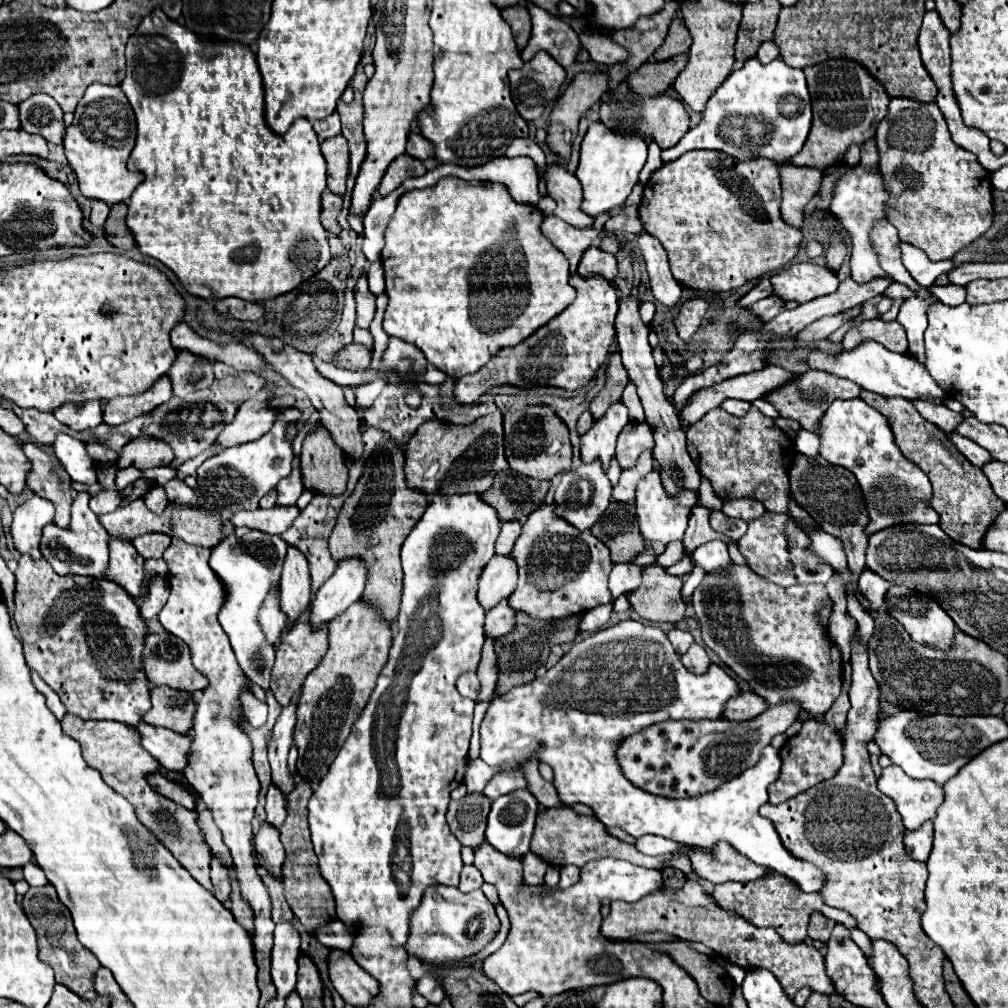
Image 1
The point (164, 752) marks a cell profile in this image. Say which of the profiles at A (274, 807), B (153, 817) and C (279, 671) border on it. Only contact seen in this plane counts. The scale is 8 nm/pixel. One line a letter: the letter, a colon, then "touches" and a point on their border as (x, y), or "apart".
A: apart
B: touches (146, 749)
C: apart

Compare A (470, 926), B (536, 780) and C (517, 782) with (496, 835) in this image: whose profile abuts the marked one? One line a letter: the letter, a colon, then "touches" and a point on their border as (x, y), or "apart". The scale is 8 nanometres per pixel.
A: apart
B: touches (534, 796)
C: touches (509, 792)

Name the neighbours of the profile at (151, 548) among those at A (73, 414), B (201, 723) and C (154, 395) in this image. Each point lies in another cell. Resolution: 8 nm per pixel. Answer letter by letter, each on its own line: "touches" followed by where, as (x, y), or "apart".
A: apart
B: touches (166, 547)
C: apart

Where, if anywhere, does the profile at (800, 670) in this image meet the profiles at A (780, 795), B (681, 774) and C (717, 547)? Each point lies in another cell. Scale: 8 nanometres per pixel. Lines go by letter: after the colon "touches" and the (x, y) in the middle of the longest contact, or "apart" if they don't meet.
A: touches (832, 703)
B: touches (787, 702)
C: touches (719, 569)

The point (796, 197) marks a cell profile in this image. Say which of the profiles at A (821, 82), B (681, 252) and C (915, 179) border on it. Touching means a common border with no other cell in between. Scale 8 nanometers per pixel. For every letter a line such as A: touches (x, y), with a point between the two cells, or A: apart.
A: touches (805, 167)
B: touches (781, 200)
C: apart

